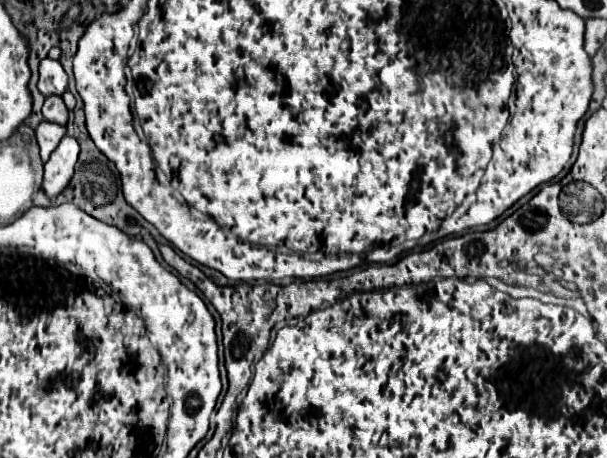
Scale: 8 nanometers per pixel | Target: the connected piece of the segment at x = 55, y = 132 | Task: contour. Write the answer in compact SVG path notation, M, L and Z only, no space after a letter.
M42 121L36 127L36 139L38 139L38 145L40 145L42 161L48 161L50 153L58 147L64 133L66 133L66 127L62 127L58 123L50 123L50 121Z

